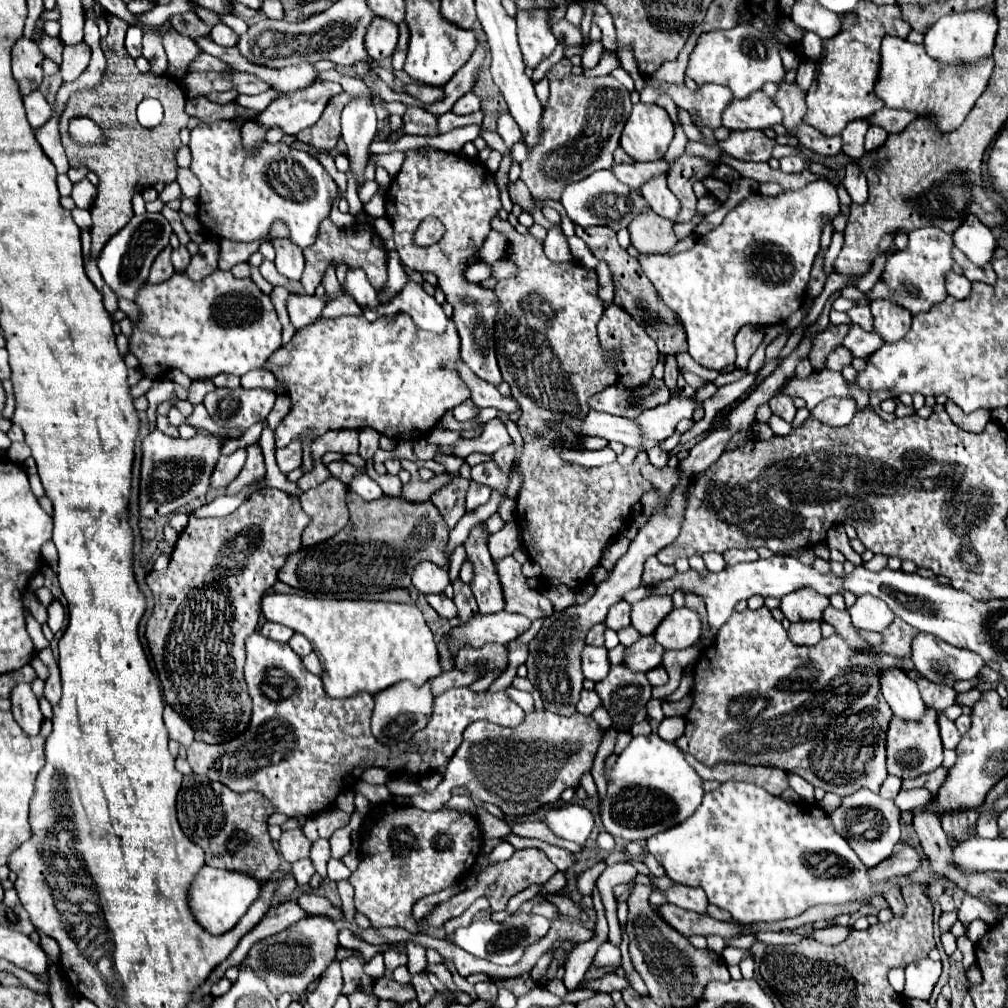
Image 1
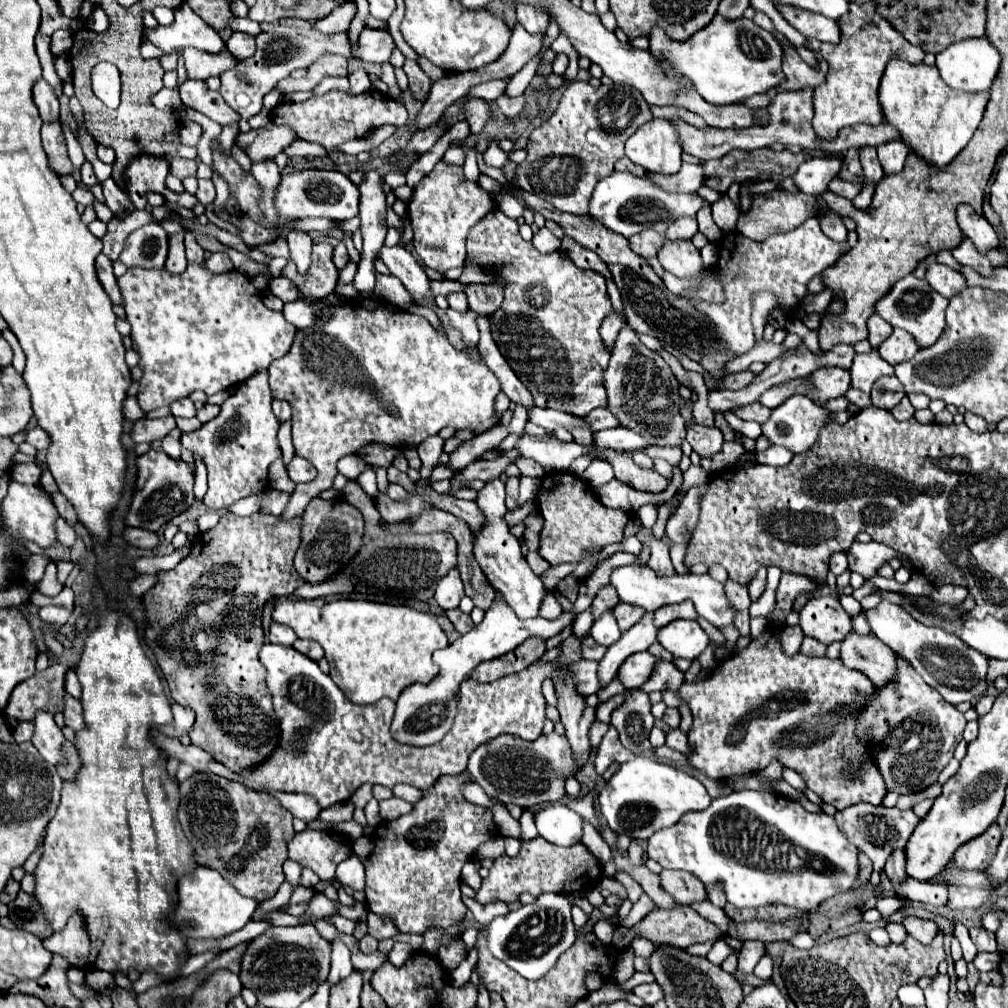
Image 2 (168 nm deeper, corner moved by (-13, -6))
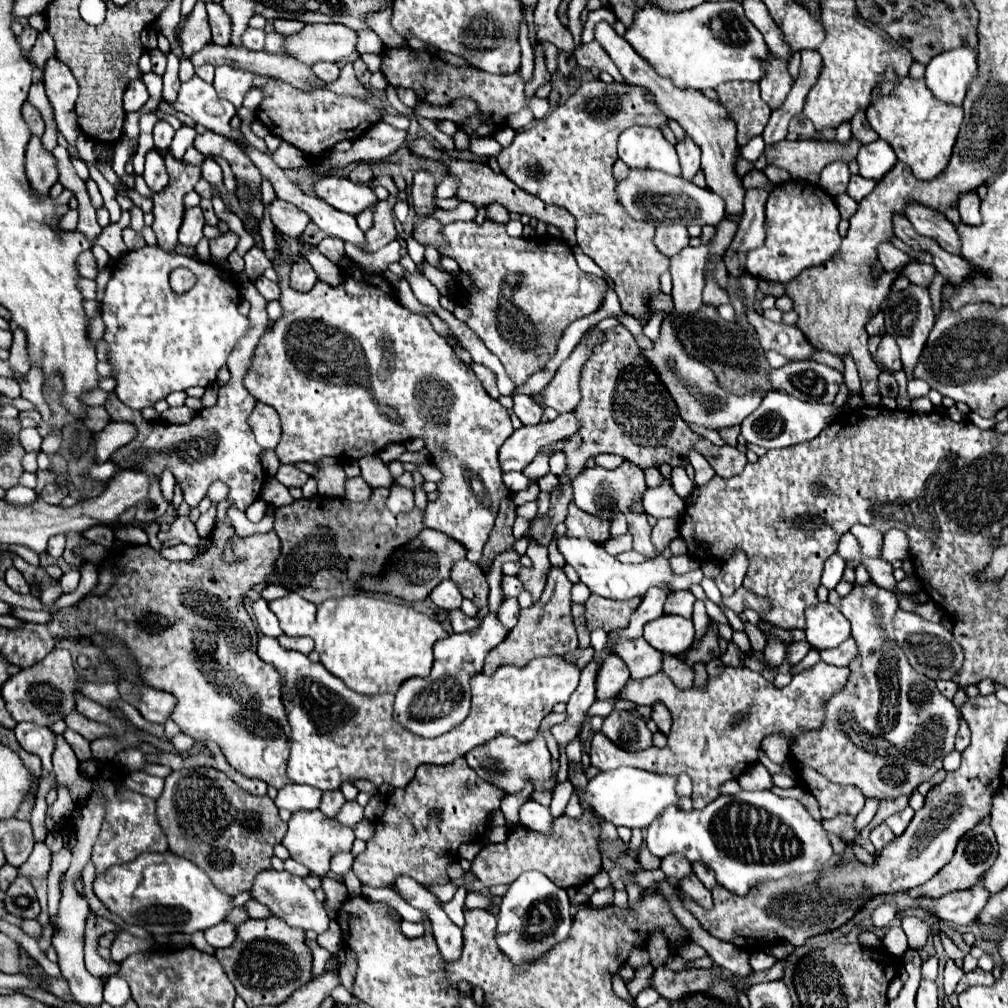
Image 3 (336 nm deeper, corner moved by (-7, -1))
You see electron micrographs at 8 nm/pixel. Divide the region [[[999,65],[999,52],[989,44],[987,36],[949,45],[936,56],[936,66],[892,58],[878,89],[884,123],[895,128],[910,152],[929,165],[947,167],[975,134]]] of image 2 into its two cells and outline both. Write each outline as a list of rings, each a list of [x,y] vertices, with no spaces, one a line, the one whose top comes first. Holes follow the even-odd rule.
[[[987,36],[980,39],[966,39],[949,45],[936,56],[936,69],[947,88],[962,93],[988,92],[999,71],[1000,55]]]
[[[892,58],[888,61],[878,89],[879,105],[882,109],[884,123],[891,125],[898,132],[900,140],[908,145],[910,152],[918,155],[923,161],[935,167],[944,168],[954,157],[967,146],[975,134],[987,105],[989,92],[962,93],[947,88],[939,76],[936,66],[911,64],[906,60]]]

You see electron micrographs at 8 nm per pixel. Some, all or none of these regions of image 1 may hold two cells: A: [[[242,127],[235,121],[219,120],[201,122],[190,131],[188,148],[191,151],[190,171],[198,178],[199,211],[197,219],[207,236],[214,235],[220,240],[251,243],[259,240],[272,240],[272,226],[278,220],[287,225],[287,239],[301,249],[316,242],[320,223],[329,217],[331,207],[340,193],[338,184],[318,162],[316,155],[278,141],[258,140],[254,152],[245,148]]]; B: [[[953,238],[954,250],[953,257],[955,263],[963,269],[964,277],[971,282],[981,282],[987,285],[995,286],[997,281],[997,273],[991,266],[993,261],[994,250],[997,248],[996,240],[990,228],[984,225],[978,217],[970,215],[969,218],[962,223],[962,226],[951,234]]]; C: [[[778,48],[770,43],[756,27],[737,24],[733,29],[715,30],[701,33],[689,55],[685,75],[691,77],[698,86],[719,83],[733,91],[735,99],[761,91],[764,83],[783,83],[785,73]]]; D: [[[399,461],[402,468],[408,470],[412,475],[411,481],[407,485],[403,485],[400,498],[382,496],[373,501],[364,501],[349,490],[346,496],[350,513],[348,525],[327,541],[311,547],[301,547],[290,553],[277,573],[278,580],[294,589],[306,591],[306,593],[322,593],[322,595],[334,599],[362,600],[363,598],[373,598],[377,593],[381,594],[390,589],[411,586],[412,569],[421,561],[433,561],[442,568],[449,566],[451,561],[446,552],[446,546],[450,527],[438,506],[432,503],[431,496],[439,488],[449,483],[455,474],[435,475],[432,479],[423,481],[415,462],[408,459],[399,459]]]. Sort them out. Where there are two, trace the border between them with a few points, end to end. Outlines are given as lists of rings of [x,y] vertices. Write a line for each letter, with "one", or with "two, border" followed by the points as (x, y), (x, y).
A: one
B: two, border (955, 248), (958, 248), (975, 265), (983, 266), (990, 264)
C: one
D: two, border (400, 498), (406, 500), (430, 500)

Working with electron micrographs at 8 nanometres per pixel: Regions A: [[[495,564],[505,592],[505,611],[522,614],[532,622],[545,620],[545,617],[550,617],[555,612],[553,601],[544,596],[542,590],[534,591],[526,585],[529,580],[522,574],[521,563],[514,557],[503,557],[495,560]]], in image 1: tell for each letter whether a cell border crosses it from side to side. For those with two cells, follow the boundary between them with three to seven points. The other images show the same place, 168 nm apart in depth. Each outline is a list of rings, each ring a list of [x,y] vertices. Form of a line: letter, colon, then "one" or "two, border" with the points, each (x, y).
A: one

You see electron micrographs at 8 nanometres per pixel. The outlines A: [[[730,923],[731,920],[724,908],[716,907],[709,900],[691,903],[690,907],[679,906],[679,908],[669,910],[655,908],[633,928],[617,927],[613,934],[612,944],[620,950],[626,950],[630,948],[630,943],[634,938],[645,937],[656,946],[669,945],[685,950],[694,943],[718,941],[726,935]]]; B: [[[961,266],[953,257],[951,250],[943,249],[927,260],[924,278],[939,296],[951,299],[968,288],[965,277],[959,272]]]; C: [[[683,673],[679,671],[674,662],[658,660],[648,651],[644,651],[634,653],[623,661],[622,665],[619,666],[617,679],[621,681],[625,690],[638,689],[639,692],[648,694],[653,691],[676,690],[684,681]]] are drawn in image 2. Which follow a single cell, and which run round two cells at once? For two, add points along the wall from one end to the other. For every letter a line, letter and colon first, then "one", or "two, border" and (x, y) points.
A: two, border (690, 908), (714, 924), (724, 935)
B: two, border (933, 259), (946, 264), (958, 271)
C: two, border (658, 660), (653, 665), (648, 677), (638, 688)

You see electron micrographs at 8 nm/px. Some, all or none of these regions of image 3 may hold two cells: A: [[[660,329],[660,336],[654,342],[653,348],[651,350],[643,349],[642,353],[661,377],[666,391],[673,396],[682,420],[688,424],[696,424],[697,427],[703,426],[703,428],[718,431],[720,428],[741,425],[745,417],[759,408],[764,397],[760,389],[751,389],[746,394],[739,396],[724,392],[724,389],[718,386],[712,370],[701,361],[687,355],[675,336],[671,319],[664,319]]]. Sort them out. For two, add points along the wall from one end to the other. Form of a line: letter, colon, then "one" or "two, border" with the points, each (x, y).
A: one

